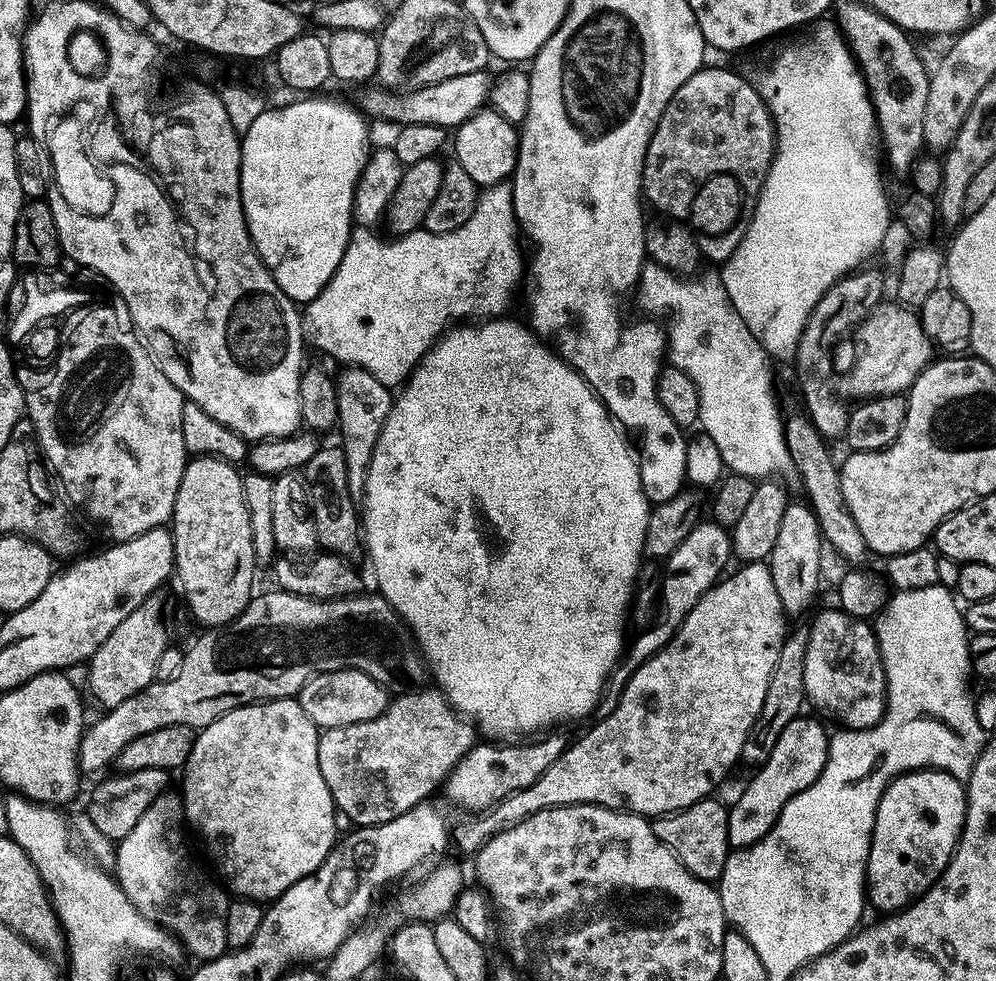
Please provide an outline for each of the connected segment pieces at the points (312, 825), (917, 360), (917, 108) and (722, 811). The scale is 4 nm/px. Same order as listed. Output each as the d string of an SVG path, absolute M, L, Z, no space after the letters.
M285 698L282 700L266 700L258 704L243 704L241 708L230 710L222 718L215 720L213 724L208 724L205 728L199 729L196 741L192 743L192 749L188 755L188 761L182 766L184 772L184 818L189 825L196 827L198 835L204 839L206 847L212 851L212 856L216 859L216 864L220 867L220 872L224 875L223 883L237 897L245 900L259 900L261 902L271 902L277 900L298 878L306 878L330 854L330 850L336 845L338 831L336 832L336 816L338 809L334 798L330 794L330 786L326 786L326 778L322 778L322 770L318 766L318 742L320 732L316 723L302 710L299 699Z
M891 303L877 304L855 333L856 361L844 380L843 393L845 397L853 396L853 401L907 393L934 359L932 339L922 330L919 315L899 303Z
M863 3L861 8L852 8L852 4L844 4L844 8L834 8L834 12L838 17L838 27L848 41L848 49L852 52L861 74L864 75L864 85L868 88L868 97L872 99L872 109L876 111L878 140L882 145L883 159L884 156L888 159L889 166L898 175L907 177L911 173L912 165L921 159L925 151L922 117L926 114L926 94L930 94L929 69L927 67L924 69L924 64L920 61L915 46L912 45L913 37L882 14L869 8L867 3Z
M716 798L700 800L680 812L669 812L653 819L651 825L656 837L679 858L690 874L699 880L719 881L730 851L730 825L725 805L720 805Z

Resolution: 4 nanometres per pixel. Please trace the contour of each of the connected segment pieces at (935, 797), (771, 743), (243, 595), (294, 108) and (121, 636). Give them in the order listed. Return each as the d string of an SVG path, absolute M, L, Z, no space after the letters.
M926 768L918 772L905 772L903 776L897 776L890 781L887 790L882 794L878 802L878 810L872 827L872 841L868 851L868 874L866 877L866 900L880 911L880 914L895 914L908 907L914 900L919 900L929 888L935 884L936 879L944 873L944 868L952 861L952 854L956 845L960 843L960 831L964 829L964 815L968 809L966 788L959 780L955 780L948 772L937 772L935 768Z
M807 627L800 628L796 633L785 635L782 650L778 650L778 666L774 666L774 674L770 674L770 687L766 690L766 702L762 702L762 710L758 714L758 718L754 722L752 732L746 734L746 742L742 746L742 754L740 760L743 763L752 764L751 766L759 766L766 762L766 758L770 758L774 746L778 743L778 734L782 734L782 730L786 730L786 726L790 726L790 722L797 719L805 711L806 701L805 691L805 657L808 640Z
M198 456L189 459L184 467L182 482L178 486L178 498L170 521L170 531L174 542L175 579L180 579L184 600L198 623L208 628L218 628L229 624L247 606L254 595L252 575L258 571L254 542L250 534L250 514L246 510L246 498L242 494L242 476L237 465L217 456Z
M308 94L303 98L296 98L293 104L284 104L281 108L265 107L264 112L258 115L254 124L242 135L240 141L240 197L242 198L242 210L246 218L248 233L252 239L252 244L256 248L256 253L260 256L260 261L266 266L266 270L278 282L278 290L286 294L292 303L297 306L309 304L332 280L333 274L338 270L342 262L342 254L346 254L346 246L350 242L350 234L354 227L352 218L352 207L354 206L354 194L356 193L356 183L366 166L370 155L368 148L368 124L363 111L359 107L351 108L348 104L343 104L340 100L335 100L332 96L320 96L324 94Z
M160 594L147 596L136 609L126 614L126 618L122 618L122 622L118 622L118 626L114 626L114 634L110 634L110 638L106 638L106 642L102 642L91 660L87 661L86 692L88 688L89 694L101 704L101 709L107 710L126 702L126 698L134 698L138 690L146 690L146 686L150 686L157 679L156 671L160 668L160 659L168 648L168 634L164 630L163 616L164 600Z

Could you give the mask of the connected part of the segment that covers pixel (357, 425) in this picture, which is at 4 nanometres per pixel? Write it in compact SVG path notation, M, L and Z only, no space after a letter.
M348 366L343 371L344 373L336 380L336 393L338 394L336 423L338 433L340 432L338 447L344 451L346 458L348 493L352 495L353 500L360 502L364 499L364 484L370 466L370 458L374 454L378 434L392 409L394 392L382 382L378 382L378 378L374 378L374 374L366 370Z

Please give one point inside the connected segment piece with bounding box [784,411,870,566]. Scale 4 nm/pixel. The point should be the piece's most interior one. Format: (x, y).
(810, 459)

